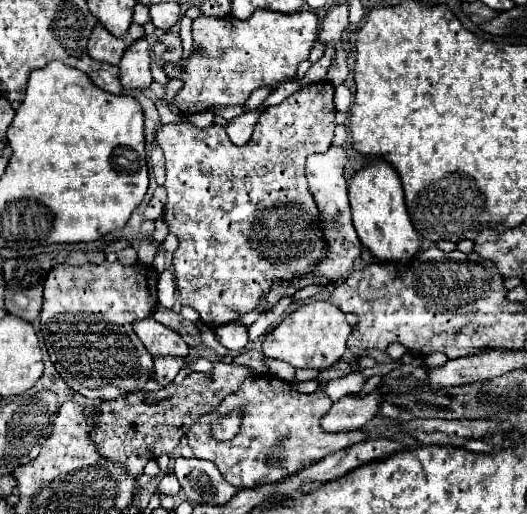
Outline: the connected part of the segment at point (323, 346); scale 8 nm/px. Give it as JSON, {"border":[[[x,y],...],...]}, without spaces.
{"border":[[[312,301],[300,305],[292,311],[274,331],[270,331],[262,341],[262,353],[266,357],[274,357],[290,363],[292,367],[302,369],[326,369],[346,353],[346,341],[350,337],[352,327],[338,307],[330,301]]]}

